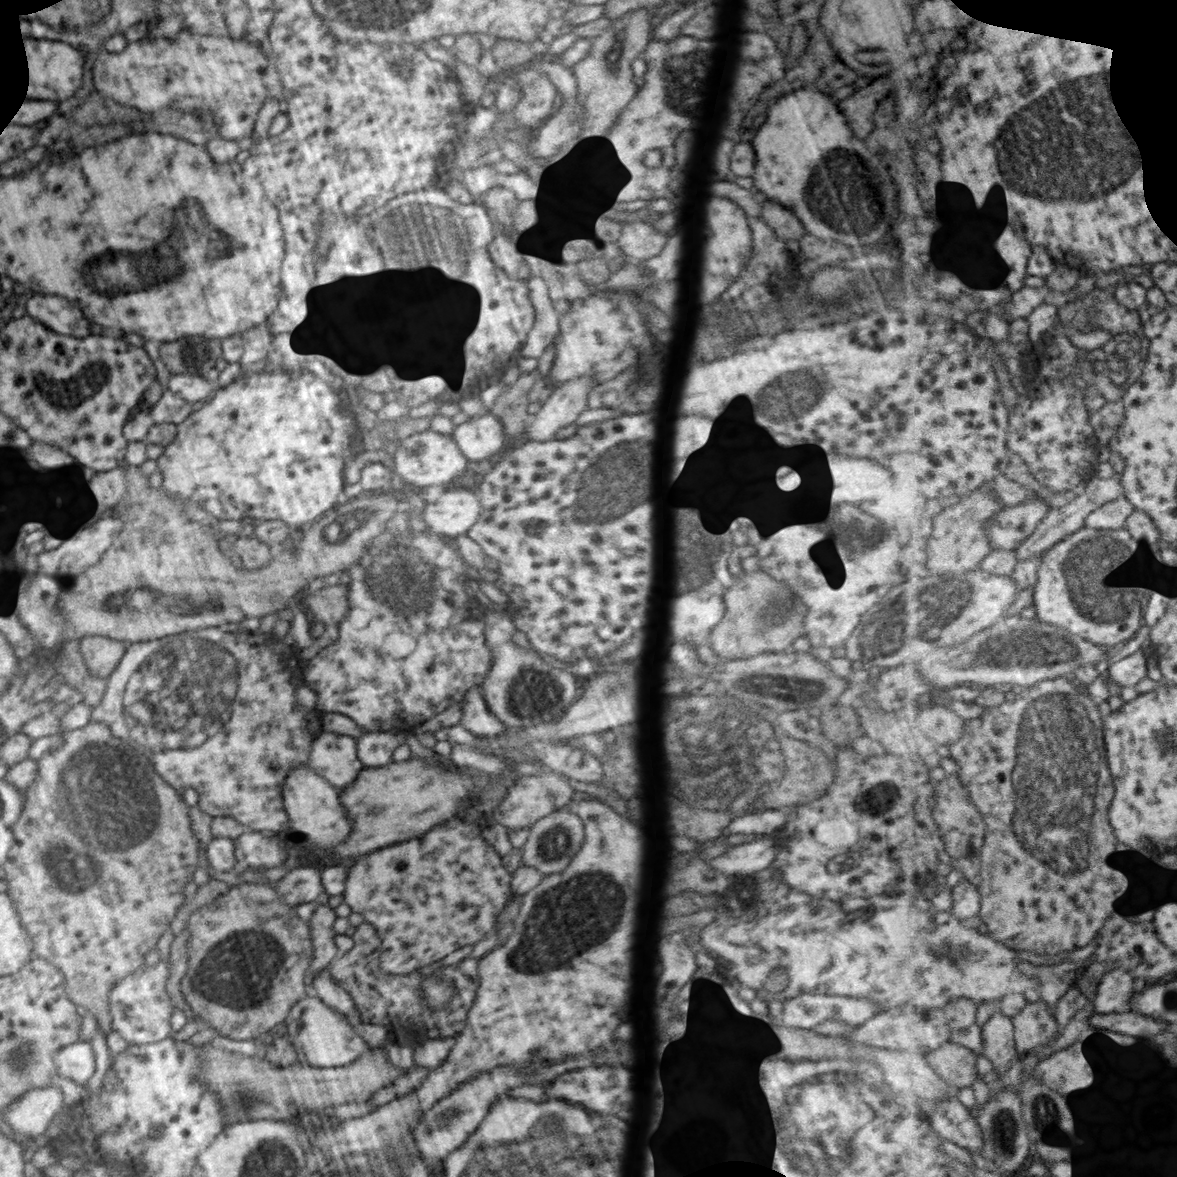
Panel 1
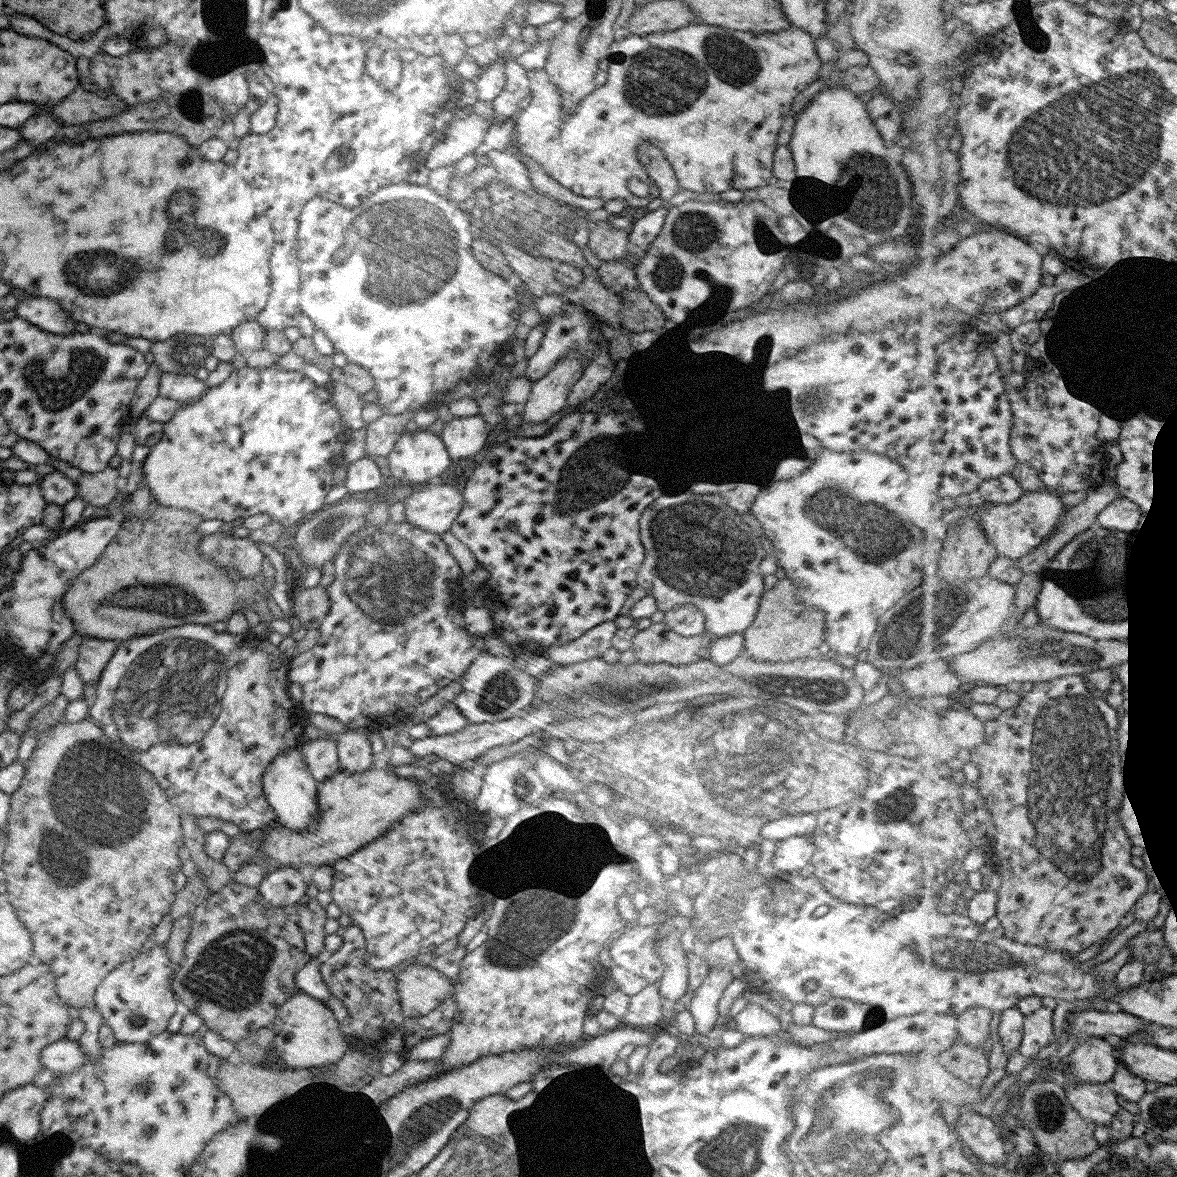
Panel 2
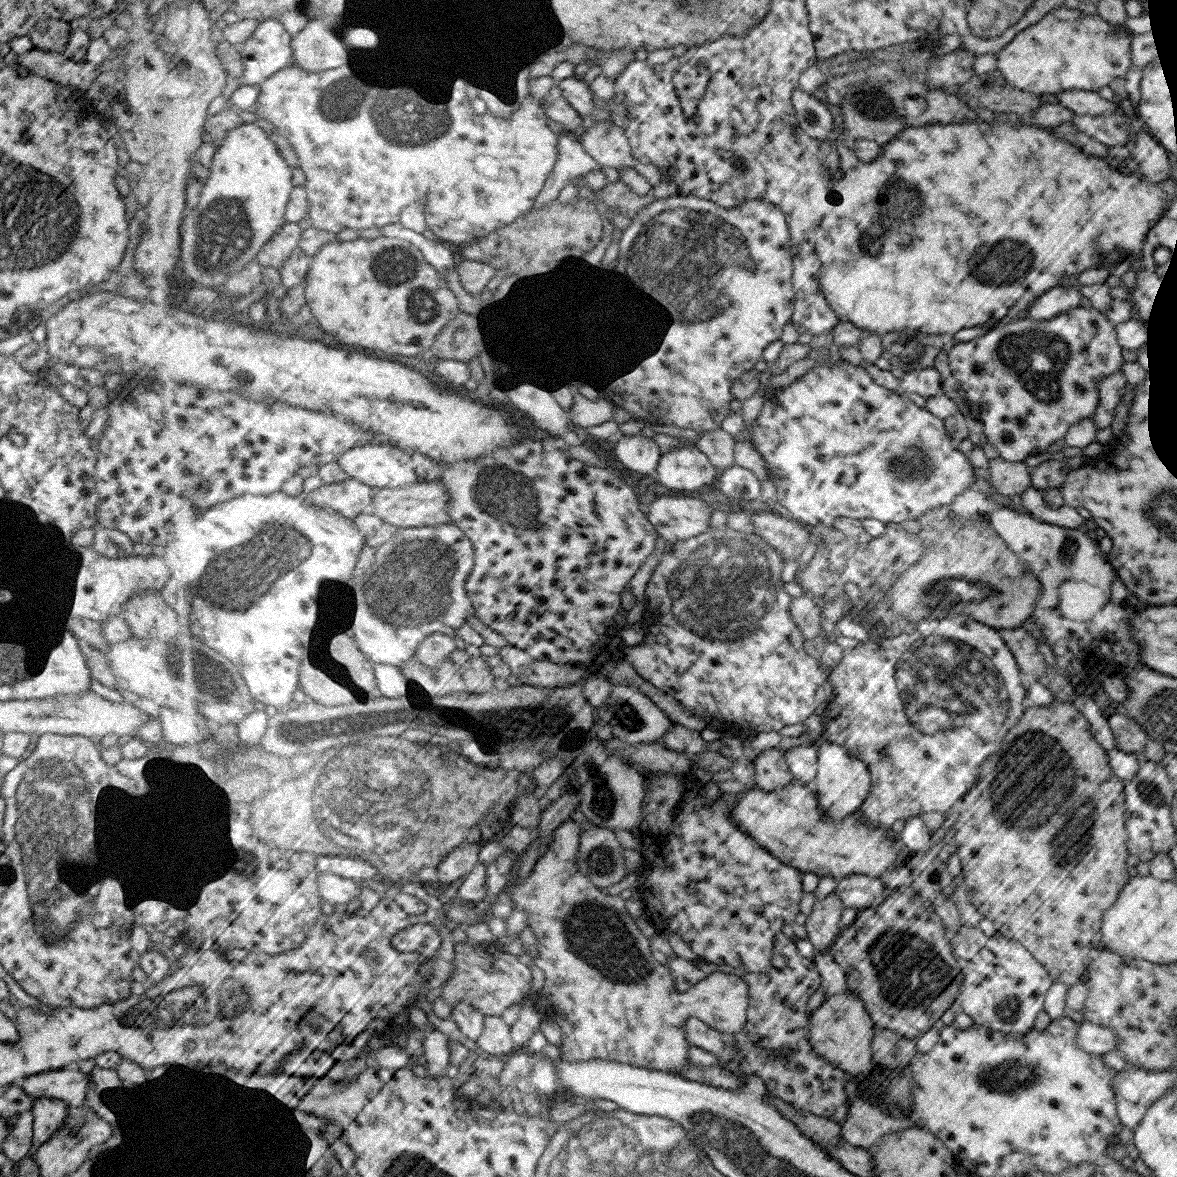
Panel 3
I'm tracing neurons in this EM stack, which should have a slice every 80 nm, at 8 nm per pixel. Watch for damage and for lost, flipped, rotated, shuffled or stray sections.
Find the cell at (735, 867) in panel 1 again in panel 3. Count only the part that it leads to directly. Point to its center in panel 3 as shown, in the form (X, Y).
(337, 889)

